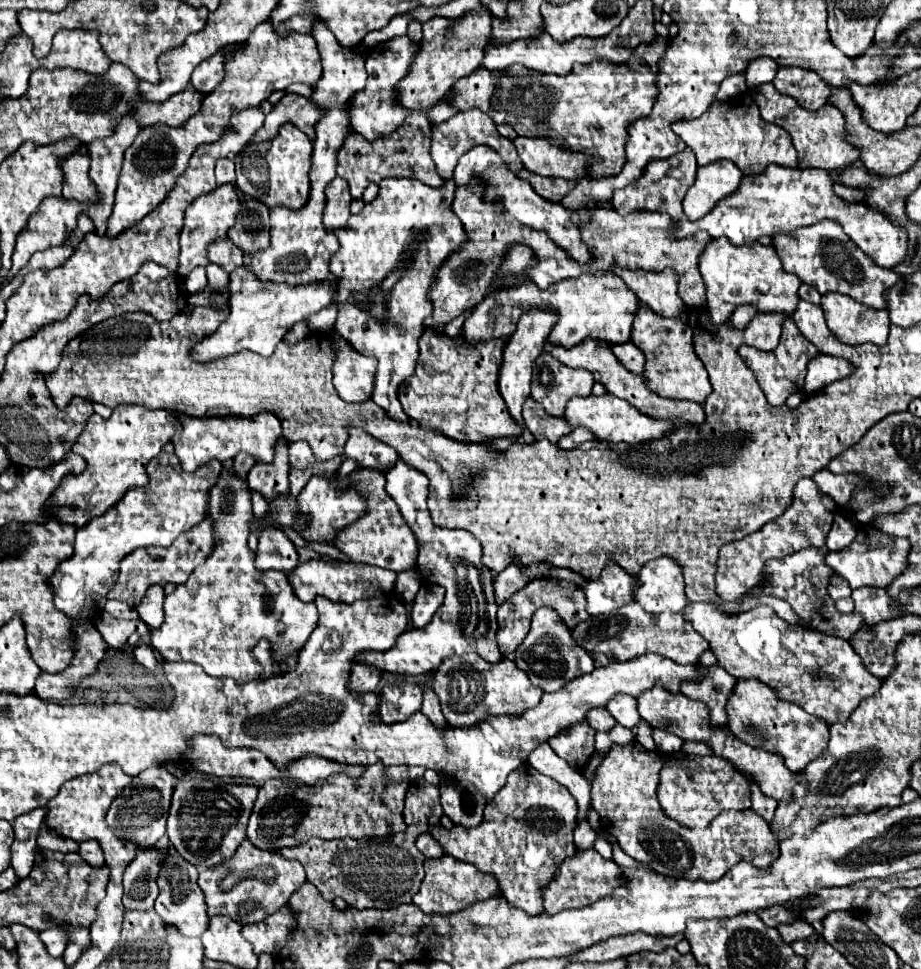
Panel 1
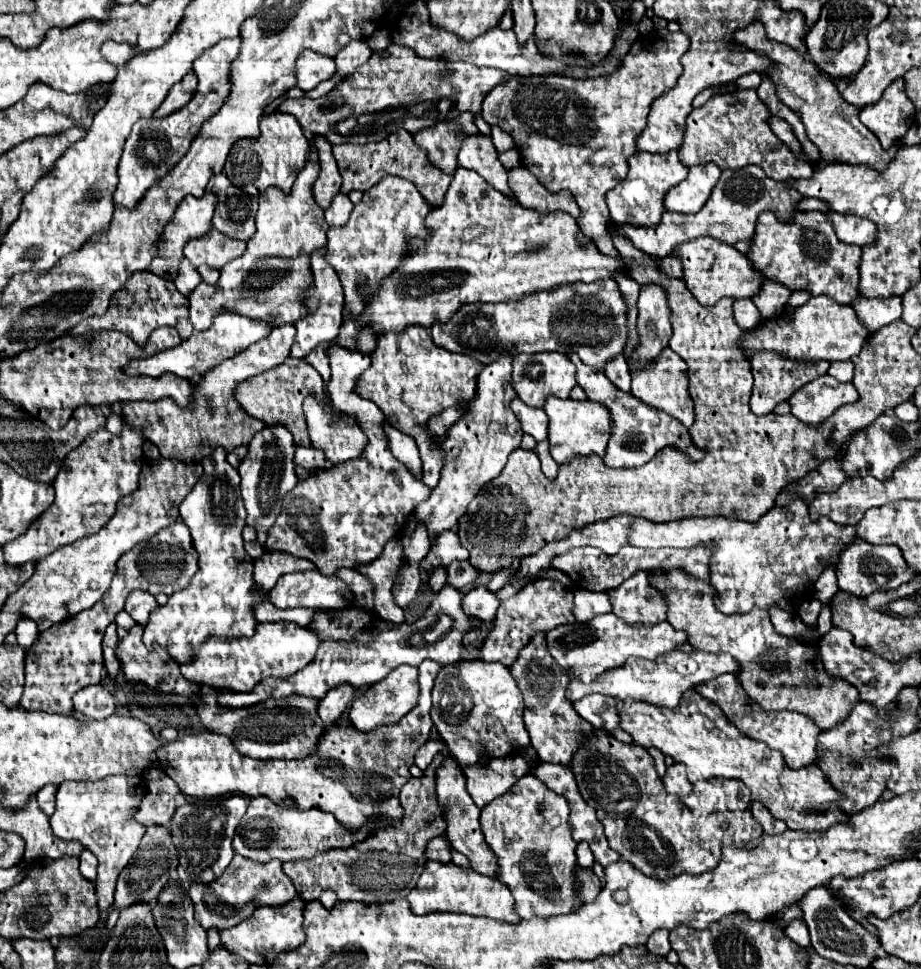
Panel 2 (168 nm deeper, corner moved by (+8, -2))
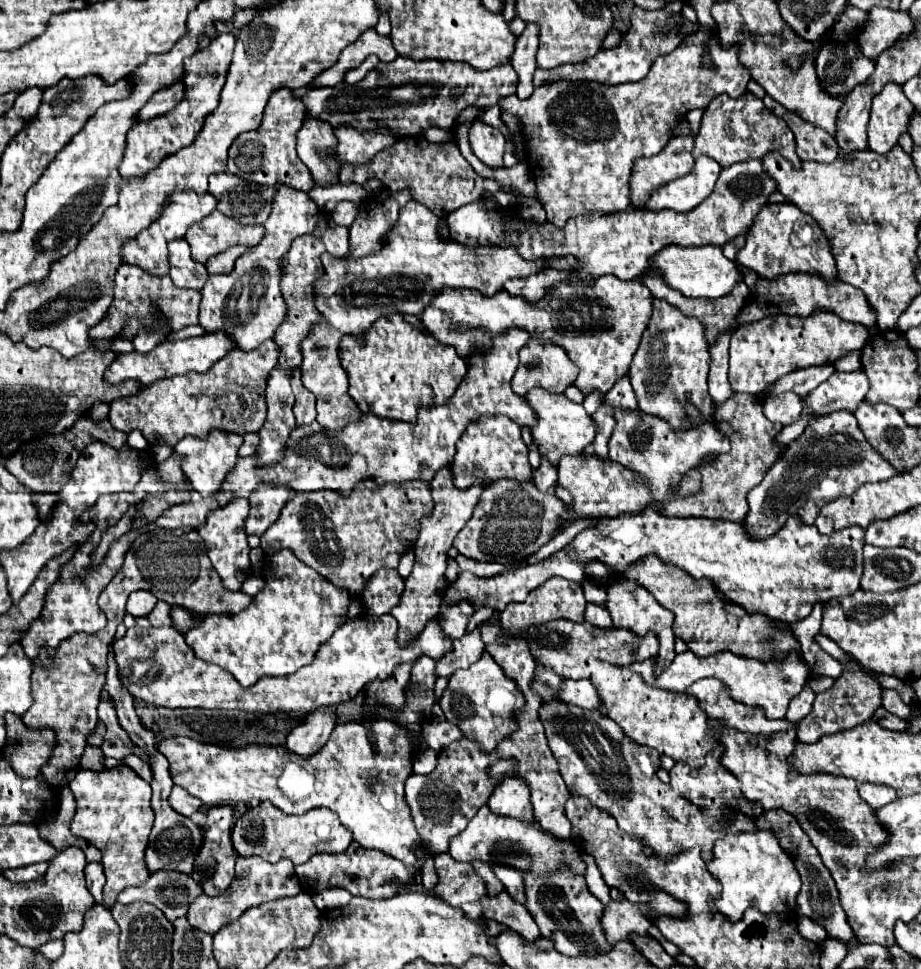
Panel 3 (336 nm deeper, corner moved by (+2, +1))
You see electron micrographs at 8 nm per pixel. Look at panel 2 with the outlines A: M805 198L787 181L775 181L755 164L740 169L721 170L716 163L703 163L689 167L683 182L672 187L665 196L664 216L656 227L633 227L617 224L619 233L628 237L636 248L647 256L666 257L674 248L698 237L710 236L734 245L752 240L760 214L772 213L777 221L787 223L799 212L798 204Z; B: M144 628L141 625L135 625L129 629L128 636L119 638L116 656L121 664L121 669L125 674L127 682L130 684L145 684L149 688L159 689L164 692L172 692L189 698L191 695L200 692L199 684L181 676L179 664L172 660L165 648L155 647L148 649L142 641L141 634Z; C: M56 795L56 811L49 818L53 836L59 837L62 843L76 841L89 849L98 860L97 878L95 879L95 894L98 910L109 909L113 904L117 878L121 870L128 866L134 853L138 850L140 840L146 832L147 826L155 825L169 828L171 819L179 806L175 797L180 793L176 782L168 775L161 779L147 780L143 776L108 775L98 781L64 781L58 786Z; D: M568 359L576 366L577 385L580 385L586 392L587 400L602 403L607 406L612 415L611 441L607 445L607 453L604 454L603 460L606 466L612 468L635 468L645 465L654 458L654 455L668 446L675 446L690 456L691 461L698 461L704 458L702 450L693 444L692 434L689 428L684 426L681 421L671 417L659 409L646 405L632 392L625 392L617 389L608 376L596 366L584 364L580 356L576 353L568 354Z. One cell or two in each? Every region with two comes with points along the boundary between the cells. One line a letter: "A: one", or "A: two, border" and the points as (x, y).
A: two, border (722, 170), (711, 190), (710, 196), (697, 212), (666, 211)
B: one
C: two, border (148, 781), (132, 814), (134, 819), (146, 826)
D: one

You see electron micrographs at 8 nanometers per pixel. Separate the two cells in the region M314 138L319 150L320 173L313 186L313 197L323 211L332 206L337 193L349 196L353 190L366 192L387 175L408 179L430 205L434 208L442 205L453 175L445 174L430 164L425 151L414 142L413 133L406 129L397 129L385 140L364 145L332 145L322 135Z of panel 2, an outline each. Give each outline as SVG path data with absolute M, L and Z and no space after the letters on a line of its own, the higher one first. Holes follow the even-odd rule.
M397 129L395 133L380 142L364 145L333 145L332 153L342 177L341 192L346 196L353 190L366 192L373 185L377 185L383 177L392 175L408 179L422 197L436 208L442 205L453 177L430 164L425 151L414 142L413 133L408 133L406 129Z
M322 135L314 138L319 150L320 173L313 186L313 197L318 206L327 211L337 193L341 193L342 177L332 153L333 145Z

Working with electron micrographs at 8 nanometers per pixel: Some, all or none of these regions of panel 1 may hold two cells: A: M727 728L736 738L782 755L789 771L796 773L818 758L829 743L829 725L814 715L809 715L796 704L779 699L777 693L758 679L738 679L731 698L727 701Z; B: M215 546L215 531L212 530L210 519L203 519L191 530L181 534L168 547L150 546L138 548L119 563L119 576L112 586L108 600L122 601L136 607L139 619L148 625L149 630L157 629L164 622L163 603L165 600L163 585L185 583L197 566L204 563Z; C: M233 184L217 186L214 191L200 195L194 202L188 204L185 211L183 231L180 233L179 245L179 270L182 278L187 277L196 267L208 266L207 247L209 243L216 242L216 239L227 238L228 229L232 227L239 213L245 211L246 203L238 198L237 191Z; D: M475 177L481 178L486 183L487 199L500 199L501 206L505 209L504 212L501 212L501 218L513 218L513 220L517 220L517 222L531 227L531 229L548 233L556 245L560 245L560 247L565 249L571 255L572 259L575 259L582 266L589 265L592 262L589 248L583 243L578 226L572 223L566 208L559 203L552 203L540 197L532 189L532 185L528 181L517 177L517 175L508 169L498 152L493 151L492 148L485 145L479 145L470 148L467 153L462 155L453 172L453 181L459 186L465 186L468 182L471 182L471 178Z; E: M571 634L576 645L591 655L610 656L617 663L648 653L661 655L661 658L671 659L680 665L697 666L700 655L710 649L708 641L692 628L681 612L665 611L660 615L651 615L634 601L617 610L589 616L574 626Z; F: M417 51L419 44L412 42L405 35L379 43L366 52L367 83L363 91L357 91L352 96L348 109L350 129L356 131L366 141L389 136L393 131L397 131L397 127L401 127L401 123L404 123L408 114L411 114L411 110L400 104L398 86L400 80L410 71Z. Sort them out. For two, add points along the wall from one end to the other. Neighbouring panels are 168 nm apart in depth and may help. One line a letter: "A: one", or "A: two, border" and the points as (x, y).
A: one
B: two, border (162, 586), (160, 584), (152, 584), (145, 591), (136, 606)
C: one
D: one
E: one
F: one

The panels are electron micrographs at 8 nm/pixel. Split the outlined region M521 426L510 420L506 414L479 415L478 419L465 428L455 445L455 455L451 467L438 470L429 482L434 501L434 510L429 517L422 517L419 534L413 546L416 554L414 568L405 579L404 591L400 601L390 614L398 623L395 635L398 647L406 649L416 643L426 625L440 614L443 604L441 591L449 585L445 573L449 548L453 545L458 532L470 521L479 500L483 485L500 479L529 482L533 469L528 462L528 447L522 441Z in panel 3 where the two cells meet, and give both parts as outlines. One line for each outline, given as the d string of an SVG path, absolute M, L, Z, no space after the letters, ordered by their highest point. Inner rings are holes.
M485 413L470 423L455 445L455 455L450 467L455 489L468 490L500 479L529 482L533 469L528 462L528 447L522 441L521 429L519 424L501 413Z
M450 468L438 470L438 473L430 480L429 487L434 501L434 510L429 517L422 517L420 521L419 534L413 546L413 552L416 554L414 568L405 579L400 601L389 612L398 623L395 639L401 649L414 645L419 634L426 629L426 625L439 617L440 604L443 604L441 591L449 585L445 578L449 558L446 553L451 546L454 546L453 541L458 532L470 521L483 489L483 485L476 485L468 490L455 489Z

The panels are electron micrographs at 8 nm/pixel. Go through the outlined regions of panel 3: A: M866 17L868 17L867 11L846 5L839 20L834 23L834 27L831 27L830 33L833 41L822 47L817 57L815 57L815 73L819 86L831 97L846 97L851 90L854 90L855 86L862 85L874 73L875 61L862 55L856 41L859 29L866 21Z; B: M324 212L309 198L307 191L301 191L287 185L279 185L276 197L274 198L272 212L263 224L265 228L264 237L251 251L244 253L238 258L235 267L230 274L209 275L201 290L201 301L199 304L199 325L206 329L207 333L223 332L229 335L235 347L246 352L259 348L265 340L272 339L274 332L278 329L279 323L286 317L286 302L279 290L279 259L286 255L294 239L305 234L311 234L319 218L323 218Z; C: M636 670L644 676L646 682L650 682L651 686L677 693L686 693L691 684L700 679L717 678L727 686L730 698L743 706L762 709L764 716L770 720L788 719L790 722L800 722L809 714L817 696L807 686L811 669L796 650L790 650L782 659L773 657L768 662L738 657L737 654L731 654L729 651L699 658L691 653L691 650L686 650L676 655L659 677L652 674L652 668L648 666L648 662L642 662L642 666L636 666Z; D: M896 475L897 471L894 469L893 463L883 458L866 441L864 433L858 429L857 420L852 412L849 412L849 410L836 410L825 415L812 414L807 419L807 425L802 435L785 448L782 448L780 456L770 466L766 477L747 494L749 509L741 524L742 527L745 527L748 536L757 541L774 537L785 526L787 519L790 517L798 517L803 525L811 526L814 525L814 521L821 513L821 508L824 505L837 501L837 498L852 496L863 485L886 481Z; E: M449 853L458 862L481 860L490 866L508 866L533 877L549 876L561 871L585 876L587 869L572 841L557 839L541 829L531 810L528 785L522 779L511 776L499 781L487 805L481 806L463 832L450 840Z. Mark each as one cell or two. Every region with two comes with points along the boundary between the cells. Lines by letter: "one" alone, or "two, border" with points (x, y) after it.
A: one
B: one
C: two, border (806, 684), (790, 701), (784, 716), (785, 718)
D: one
E: two, border (487, 805), (498, 815), (521, 819), (540, 829)

